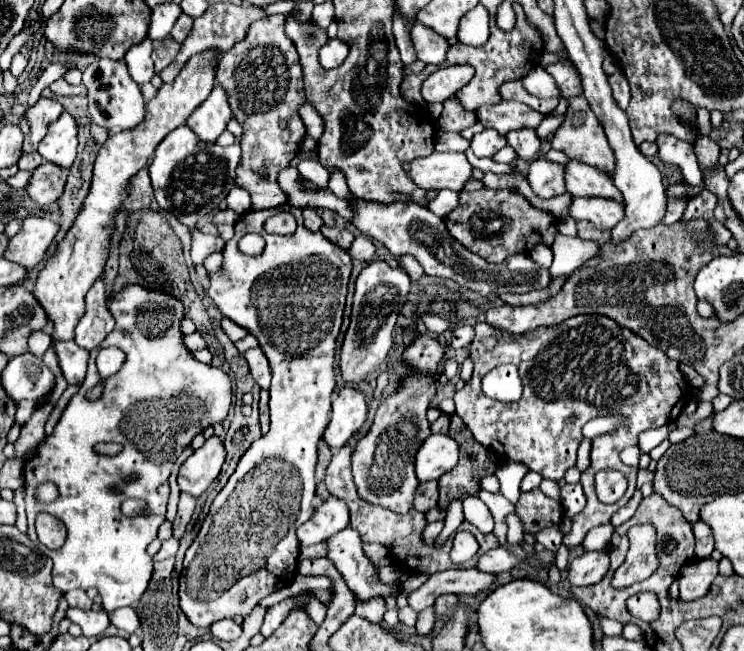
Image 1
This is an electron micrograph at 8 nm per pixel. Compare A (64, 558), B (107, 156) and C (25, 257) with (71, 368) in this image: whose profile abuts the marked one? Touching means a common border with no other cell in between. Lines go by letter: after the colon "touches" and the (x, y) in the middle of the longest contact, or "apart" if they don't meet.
A: touches (86, 369)
B: touches (62, 340)
C: apart

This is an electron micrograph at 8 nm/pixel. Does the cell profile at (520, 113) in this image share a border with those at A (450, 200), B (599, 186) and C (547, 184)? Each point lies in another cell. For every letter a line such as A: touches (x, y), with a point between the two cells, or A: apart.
A: apart
B: apart
C: apart

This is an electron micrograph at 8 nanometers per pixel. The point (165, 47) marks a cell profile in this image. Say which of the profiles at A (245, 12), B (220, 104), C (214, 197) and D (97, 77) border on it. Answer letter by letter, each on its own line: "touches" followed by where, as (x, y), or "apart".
A: touches (172, 60)
B: apart
C: apart
D: apart

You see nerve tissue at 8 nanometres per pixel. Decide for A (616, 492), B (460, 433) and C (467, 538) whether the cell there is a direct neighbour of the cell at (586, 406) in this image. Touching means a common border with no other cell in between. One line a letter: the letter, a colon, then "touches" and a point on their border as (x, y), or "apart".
A: touches (595, 489)
B: touches (471, 432)
C: apart

